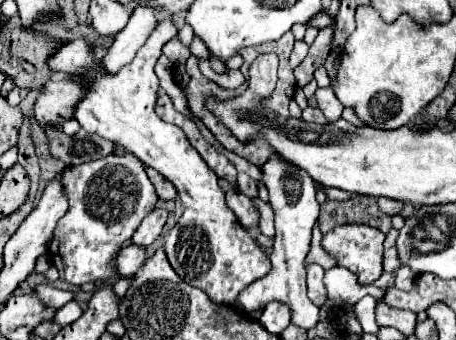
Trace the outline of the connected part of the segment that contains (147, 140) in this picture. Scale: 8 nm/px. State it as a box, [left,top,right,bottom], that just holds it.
[47,20,271,304]

